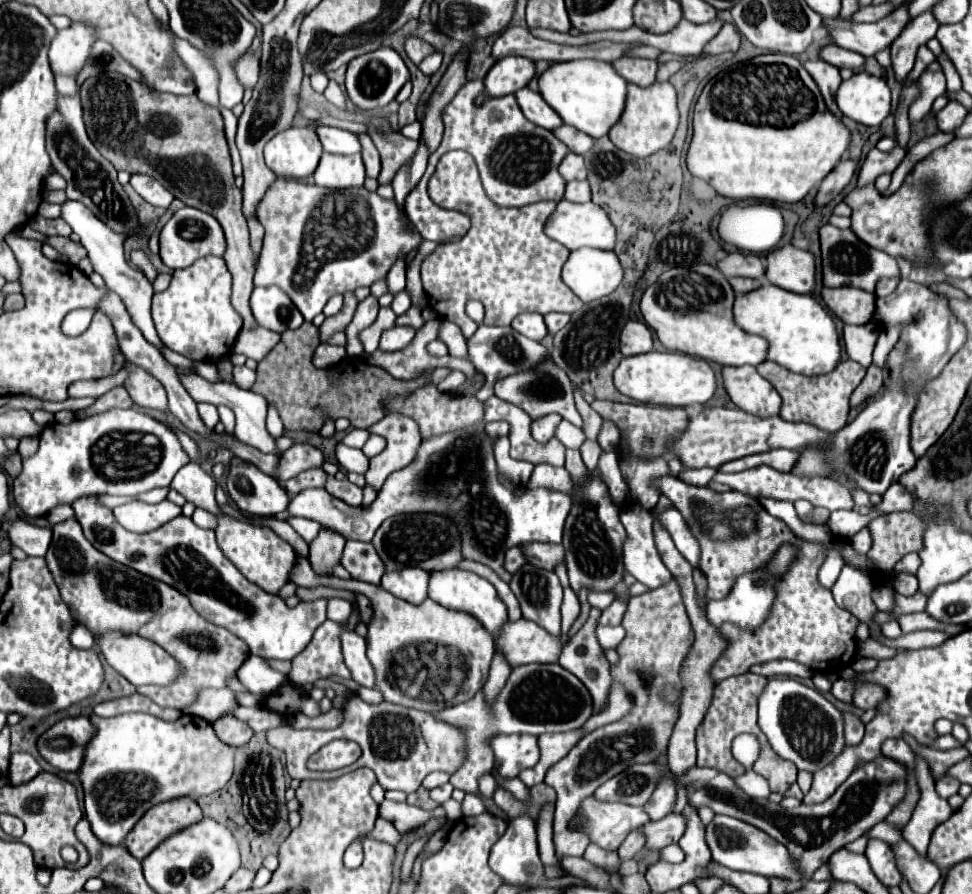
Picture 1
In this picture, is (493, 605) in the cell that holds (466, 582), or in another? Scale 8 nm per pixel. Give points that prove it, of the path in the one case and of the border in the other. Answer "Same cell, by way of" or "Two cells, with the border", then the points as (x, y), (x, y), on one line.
Same cell, by way of (482, 601)

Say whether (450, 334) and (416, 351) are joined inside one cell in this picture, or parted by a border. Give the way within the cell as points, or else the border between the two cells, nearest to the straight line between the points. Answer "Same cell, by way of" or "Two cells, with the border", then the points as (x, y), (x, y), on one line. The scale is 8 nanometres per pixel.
Two cells, with the border (439, 338), (438, 335), (443, 320)

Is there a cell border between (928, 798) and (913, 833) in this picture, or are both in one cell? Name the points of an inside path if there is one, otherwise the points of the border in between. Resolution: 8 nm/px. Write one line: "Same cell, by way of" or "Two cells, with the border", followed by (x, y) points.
Same cell, by way of (924, 816)

